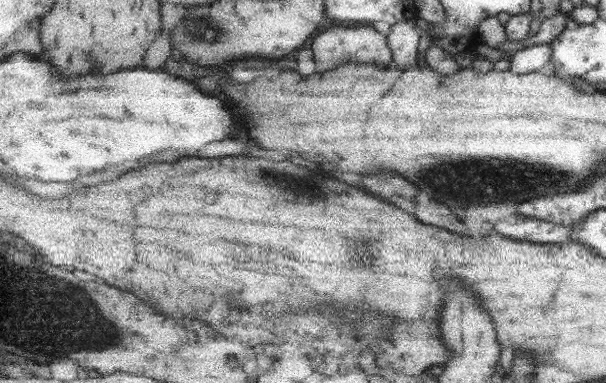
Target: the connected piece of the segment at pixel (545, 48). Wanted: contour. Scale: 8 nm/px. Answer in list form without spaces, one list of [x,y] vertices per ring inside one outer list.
[[[550,43],[526,47],[513,56],[510,69],[521,75],[533,72],[554,75],[557,70],[552,62],[553,54],[554,49]]]

